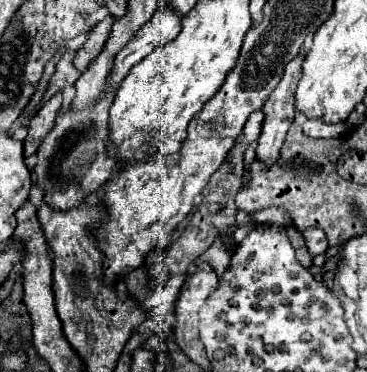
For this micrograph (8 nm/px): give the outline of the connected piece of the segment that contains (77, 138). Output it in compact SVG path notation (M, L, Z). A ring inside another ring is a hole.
M103 95L99 103L95 103L87 113L59 113L53 131L43 139L37 155L39 161L33 169L35 183L43 189L43 199L55 209L71 209L75 207L89 191L93 193L99 185L103 185L115 167L115 159L111 159L105 151L107 141L107 119L109 107L115 95Z

